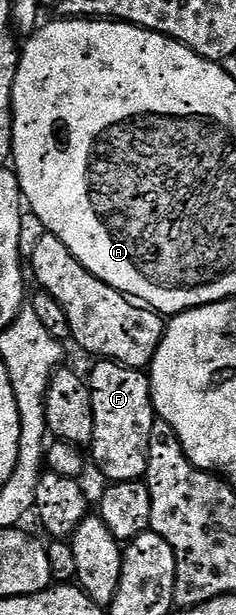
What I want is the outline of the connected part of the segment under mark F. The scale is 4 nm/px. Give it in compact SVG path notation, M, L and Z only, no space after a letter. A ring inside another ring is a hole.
M112 361L94 364L93 372L87 375L93 402L92 466L94 463L109 483L144 480L151 445L151 425L155 421L148 374L136 367L125 367Z

